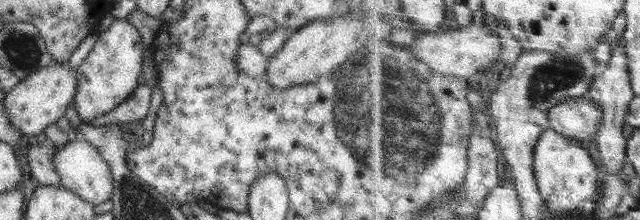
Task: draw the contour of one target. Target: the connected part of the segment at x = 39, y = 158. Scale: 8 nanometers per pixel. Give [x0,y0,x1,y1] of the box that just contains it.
[25,141,61,186]

